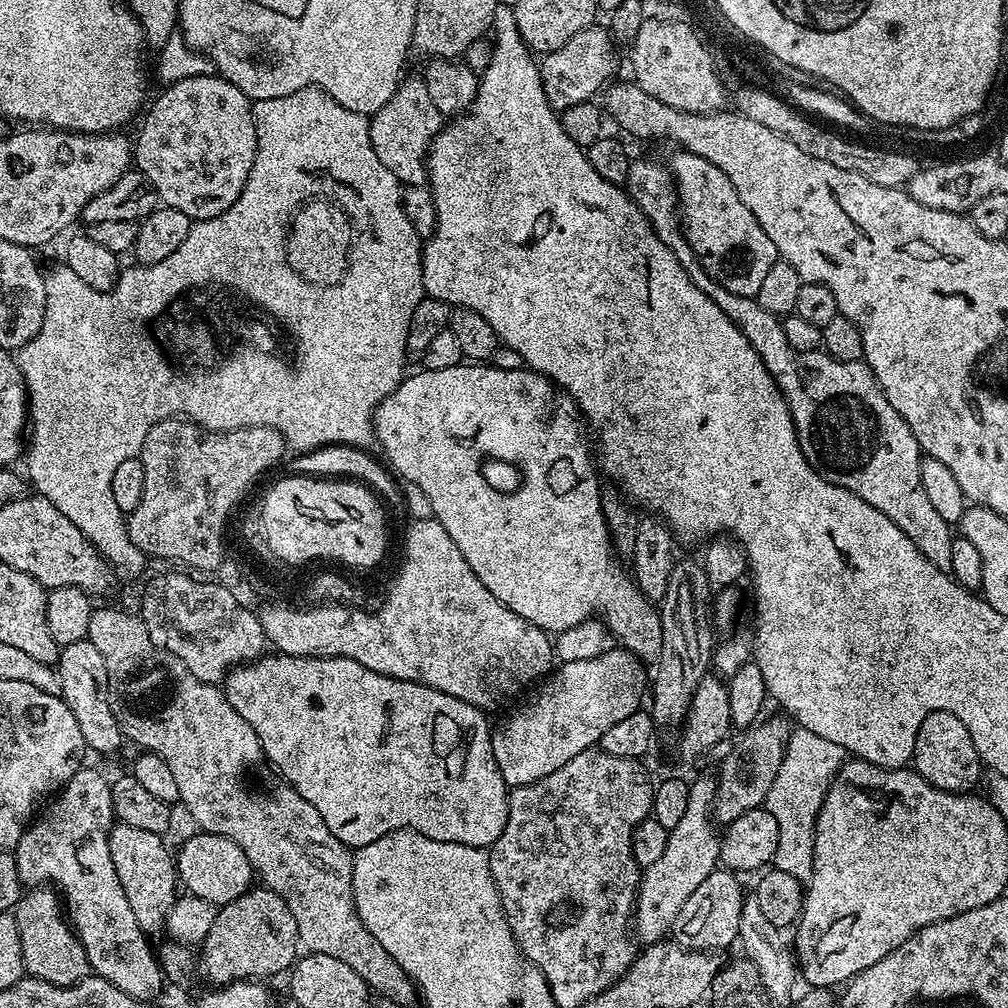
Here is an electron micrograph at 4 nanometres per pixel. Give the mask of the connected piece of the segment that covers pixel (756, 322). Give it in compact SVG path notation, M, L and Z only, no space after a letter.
M721 284L707 285L707 294L746 334L750 346L762 358L786 398L802 454L830 483L842 486L858 498L882 510L934 566L950 573L953 529L937 512L922 490L922 453L918 438L906 426L902 414L890 406L882 386L863 360L842 362L823 350L799 352L786 342L781 317L762 310L751 296L735 296Z

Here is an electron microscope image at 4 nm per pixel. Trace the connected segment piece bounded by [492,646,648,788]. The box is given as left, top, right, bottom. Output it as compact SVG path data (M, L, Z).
M612 646L608 651L598 654L597 657L586 658L585 661L566 661L561 663L552 673L549 673L528 695L530 695L522 704L518 705L504 722L492 732L492 749L494 750L494 760L498 763L499 773L502 774L502 778L507 782L510 788L518 785L529 785L530 782L536 782L546 777L548 774L552 774L554 770L558 770L559 767L564 766L566 762L574 758L574 755L584 752L590 747L595 747L602 736L610 727L614 726L620 719L626 718L627 715L639 711L640 694L648 680L647 673L644 674L644 667L641 661L633 652L629 652L627 648L623 646Z

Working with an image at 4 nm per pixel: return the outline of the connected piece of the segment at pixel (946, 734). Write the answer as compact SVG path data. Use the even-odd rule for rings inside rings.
M949 712L926 714L922 718L922 726L918 726L918 738L914 738L914 754L911 767L926 782L947 792L971 793L972 788L981 783L982 761L974 746L974 738L970 738L970 730L954 718Z

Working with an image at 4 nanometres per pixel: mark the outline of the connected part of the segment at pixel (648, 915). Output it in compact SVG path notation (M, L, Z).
M711 775L700 776L696 781L693 779L688 786L686 810L678 826L670 829L662 858L658 858L654 866L643 869L634 909L634 936L641 945L647 946L665 939L686 898L690 898L690 894L702 886L702 881L711 872L717 871L721 837L712 815L715 797L716 781Z

